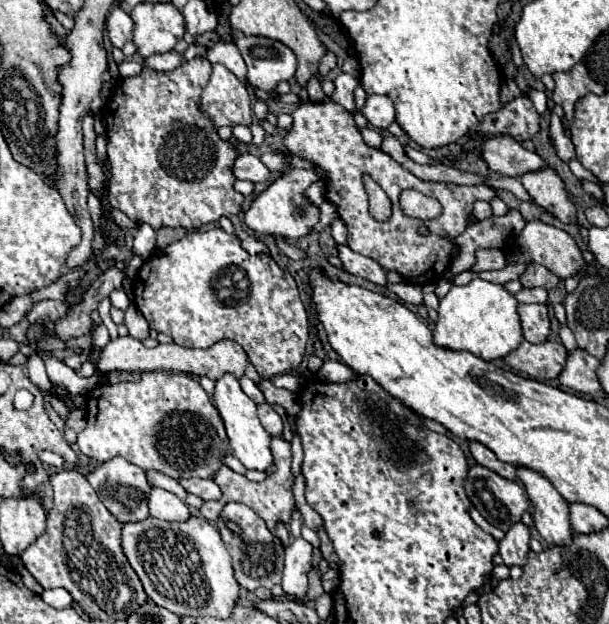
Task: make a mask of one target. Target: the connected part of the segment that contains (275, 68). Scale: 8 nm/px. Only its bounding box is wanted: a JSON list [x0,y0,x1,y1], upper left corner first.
[235,32,297,92]

